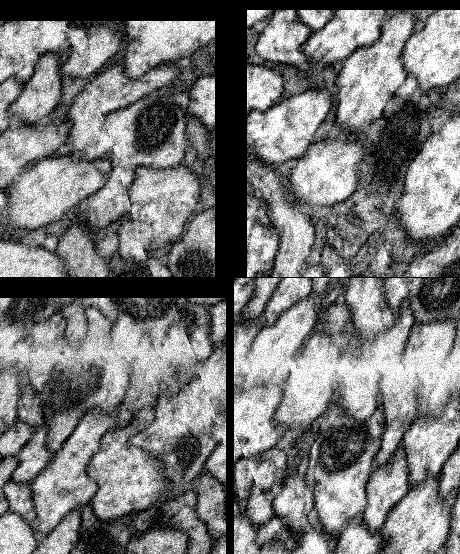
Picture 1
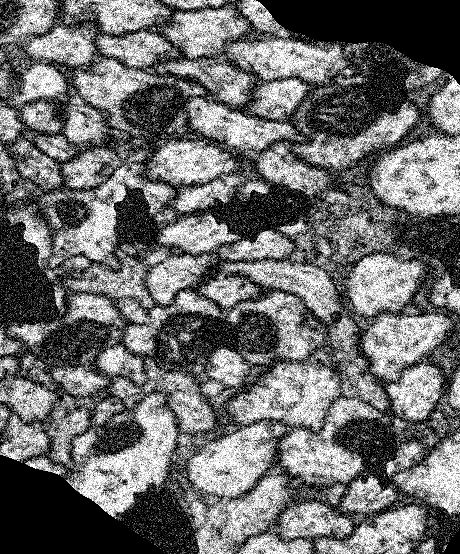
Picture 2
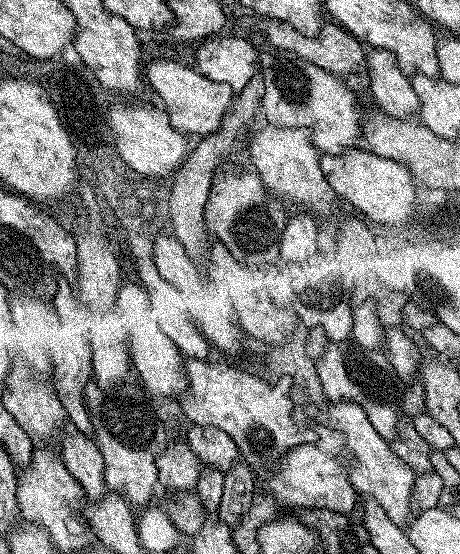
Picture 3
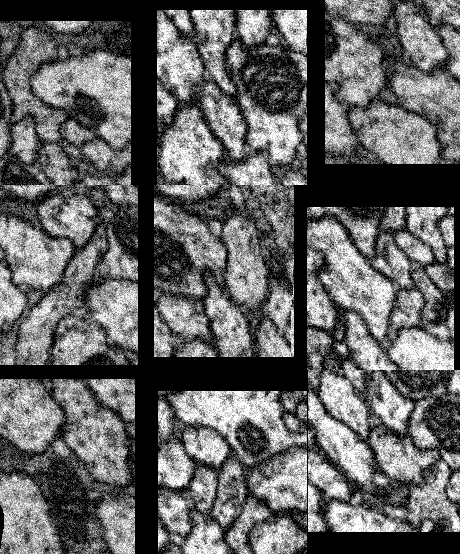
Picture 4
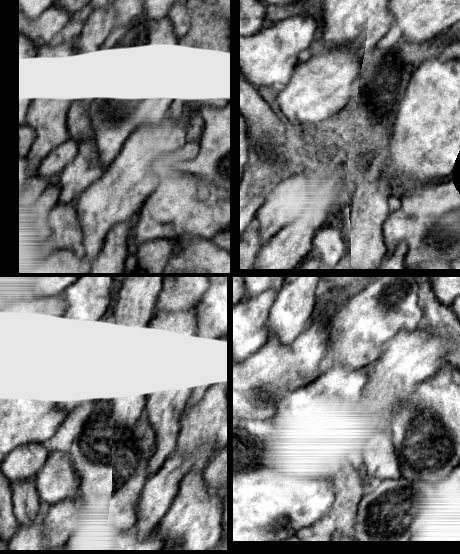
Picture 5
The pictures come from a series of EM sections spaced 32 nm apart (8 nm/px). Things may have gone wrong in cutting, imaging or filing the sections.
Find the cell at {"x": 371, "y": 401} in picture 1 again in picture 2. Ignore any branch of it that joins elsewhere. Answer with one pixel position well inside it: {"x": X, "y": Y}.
{"x": 219, "y": 123}

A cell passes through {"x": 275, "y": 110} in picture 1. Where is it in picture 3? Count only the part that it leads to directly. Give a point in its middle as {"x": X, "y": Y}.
{"x": 195, "y": 105}

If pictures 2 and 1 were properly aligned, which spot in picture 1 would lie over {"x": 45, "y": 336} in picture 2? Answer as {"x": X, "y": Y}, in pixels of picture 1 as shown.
{"x": 65, "y": 412}

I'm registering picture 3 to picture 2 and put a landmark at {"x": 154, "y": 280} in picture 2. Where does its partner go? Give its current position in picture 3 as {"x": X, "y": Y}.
{"x": 280, "y": 339}

